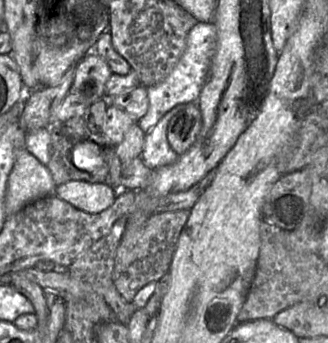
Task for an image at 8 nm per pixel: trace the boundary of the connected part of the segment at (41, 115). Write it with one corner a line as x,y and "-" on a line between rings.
76,65
66,72
59,84
40,87
30,93
19,117
25,132
47,128
53,110
71,90
75,67

